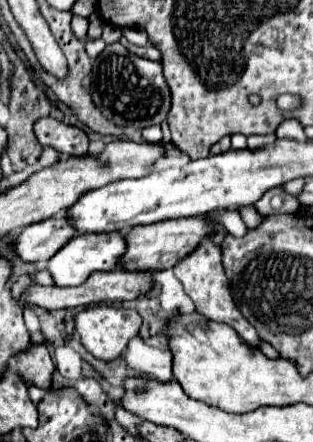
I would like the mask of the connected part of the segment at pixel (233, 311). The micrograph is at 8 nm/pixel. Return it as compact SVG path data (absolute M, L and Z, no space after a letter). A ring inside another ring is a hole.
M205 237L187 257L183 257L173 267L173 273L183 283L183 289L191 297L191 301L195 303L195 311L199 315L205 315L209 321L215 321L215 323L231 325L249 345L257 345L259 335L255 333L251 323L247 323L247 319L243 319L243 315L239 313L239 309L235 307L233 299L231 299L229 281L227 281L223 265L221 265L221 249L213 243L211 237Z

